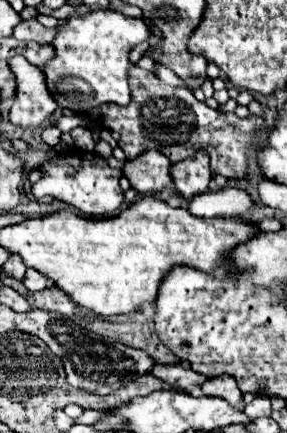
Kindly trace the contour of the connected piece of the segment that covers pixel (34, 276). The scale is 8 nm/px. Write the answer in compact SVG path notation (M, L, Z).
M29 268L27 272L25 272L25 278L23 278L23 284L31 290L31 292L39 292L39 290L43 290L43 288L47 288L47 286L51 286L53 282L45 276L45 274L41 274L39 270L35 270L35 268Z

